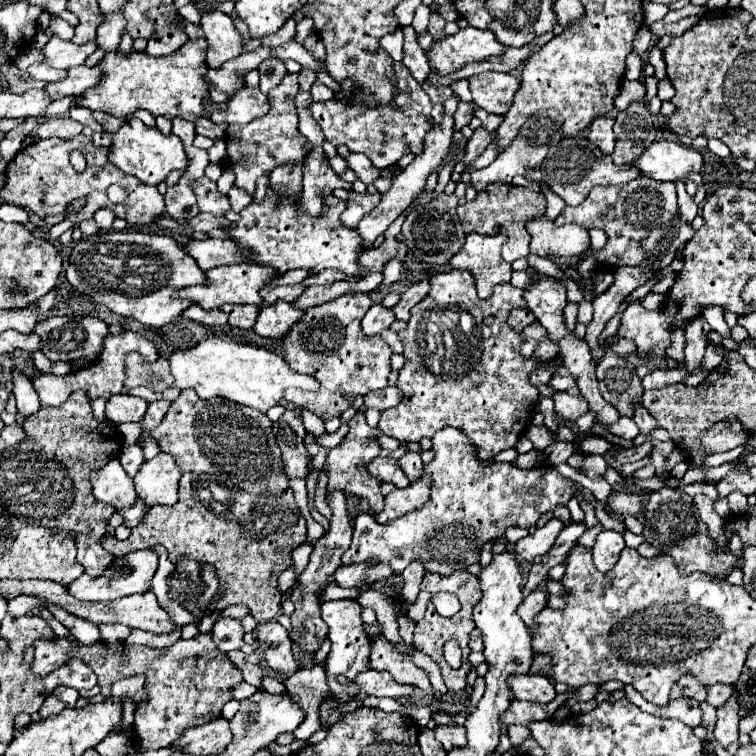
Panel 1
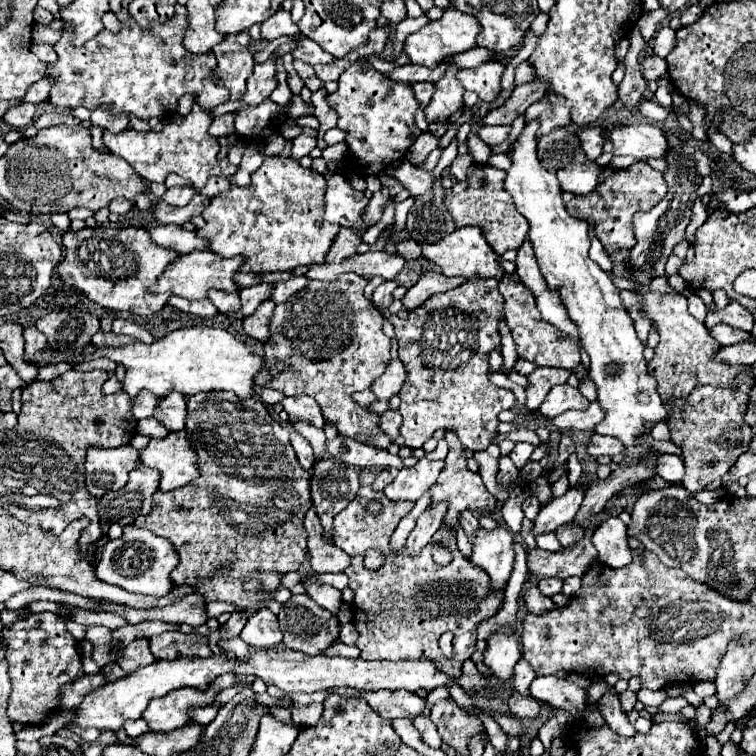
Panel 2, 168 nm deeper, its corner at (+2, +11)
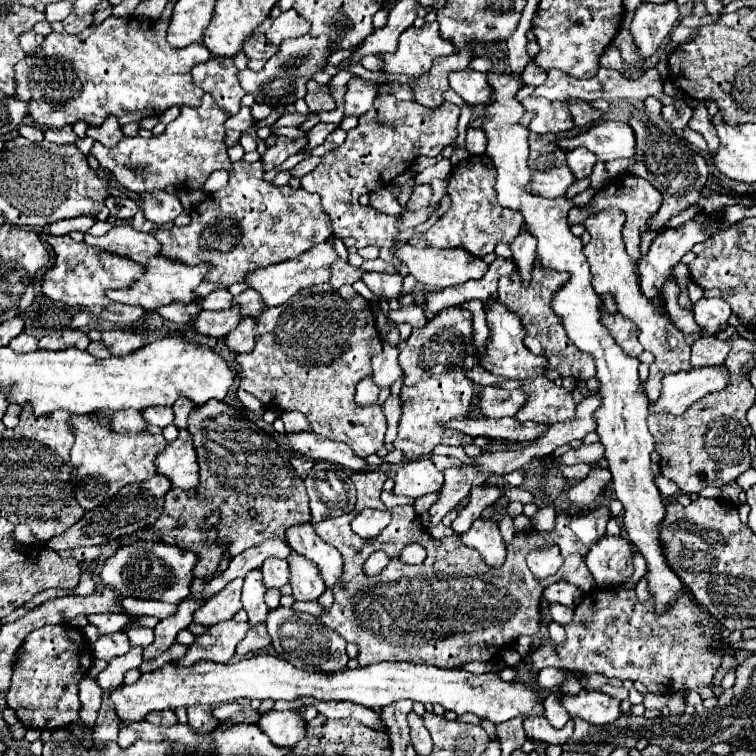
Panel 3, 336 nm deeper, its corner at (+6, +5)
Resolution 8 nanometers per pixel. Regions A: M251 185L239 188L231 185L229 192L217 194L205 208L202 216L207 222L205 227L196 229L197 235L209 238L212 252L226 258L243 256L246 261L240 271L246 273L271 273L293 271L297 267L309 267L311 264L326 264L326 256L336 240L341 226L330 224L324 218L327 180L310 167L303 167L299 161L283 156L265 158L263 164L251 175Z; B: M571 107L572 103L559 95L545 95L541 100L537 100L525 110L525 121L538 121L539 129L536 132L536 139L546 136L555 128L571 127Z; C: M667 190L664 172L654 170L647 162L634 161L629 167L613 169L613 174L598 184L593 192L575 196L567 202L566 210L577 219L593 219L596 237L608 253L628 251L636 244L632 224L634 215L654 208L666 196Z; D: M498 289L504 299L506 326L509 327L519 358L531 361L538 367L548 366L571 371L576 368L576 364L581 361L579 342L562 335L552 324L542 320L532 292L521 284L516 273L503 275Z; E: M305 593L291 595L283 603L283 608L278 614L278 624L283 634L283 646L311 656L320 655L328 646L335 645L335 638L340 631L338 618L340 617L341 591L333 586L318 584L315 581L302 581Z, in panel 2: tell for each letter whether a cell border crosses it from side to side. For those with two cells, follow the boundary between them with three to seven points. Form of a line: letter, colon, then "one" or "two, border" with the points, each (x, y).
A: one
B: one
C: one
D: one
E: two, border (305, 592), (321, 607), (337, 619)

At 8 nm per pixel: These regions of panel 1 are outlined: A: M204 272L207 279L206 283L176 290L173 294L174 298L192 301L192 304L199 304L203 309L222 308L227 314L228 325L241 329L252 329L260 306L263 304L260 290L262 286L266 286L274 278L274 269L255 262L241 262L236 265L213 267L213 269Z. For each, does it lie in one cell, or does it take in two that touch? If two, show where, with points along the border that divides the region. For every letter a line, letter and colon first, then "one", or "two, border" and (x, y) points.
A: two, border (222, 307), (226, 303), (249, 303), (256, 304), (259, 307)

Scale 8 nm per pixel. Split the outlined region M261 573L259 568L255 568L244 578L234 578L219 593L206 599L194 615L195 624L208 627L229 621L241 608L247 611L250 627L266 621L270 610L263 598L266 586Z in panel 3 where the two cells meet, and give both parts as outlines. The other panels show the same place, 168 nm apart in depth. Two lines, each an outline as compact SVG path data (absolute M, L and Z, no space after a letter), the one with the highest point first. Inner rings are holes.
M259 568L247 572L242 583L242 608L247 611L250 627L255 627L262 621L266 621L269 608L265 604L263 575Z
M242 577L234 578L219 593L206 599L194 615L195 624L208 627L233 619L242 608L242 583Z

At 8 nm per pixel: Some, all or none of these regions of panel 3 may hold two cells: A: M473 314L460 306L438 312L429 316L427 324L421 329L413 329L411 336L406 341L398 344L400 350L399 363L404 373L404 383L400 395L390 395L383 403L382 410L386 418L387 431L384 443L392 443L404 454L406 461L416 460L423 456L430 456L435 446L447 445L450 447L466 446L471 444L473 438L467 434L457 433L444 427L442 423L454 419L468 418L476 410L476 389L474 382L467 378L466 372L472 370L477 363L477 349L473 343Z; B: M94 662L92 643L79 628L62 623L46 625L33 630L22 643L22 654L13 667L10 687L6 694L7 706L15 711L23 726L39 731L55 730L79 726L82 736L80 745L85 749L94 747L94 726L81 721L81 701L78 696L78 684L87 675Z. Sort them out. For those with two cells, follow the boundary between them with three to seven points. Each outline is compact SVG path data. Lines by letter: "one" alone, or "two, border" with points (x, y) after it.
A: two, border (400, 395), (401, 415), (396, 436), (392, 443)
B: one

